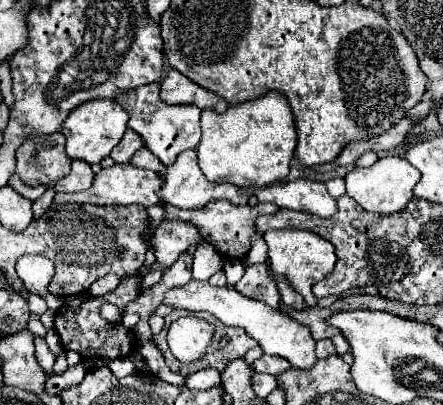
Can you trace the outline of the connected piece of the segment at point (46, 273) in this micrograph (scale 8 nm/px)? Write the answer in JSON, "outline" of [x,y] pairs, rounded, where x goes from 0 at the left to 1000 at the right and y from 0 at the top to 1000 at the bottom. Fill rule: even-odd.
{"outline":[[[50,632],[36,647],[36,672],[68,726],[95,731],[104,741],[108,760],[117,760],[122,770],[131,760],[140,760],[144,746],[126,741],[126,731],[108,721],[108,701],[117,696],[117,681],[122,681],[117,642],[108,642],[99,632]]]}

